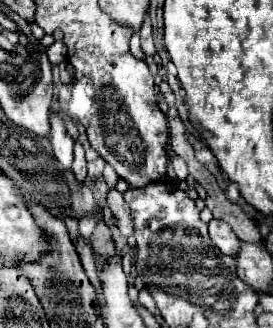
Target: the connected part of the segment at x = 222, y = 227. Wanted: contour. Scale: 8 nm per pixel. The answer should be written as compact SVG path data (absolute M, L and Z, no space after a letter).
M211 220L209 222L209 236L213 240L213 244L223 252L223 254L229 254L229 256L235 256L237 254L237 246L239 246L239 238L237 234L229 228L229 224L225 224L223 220Z

